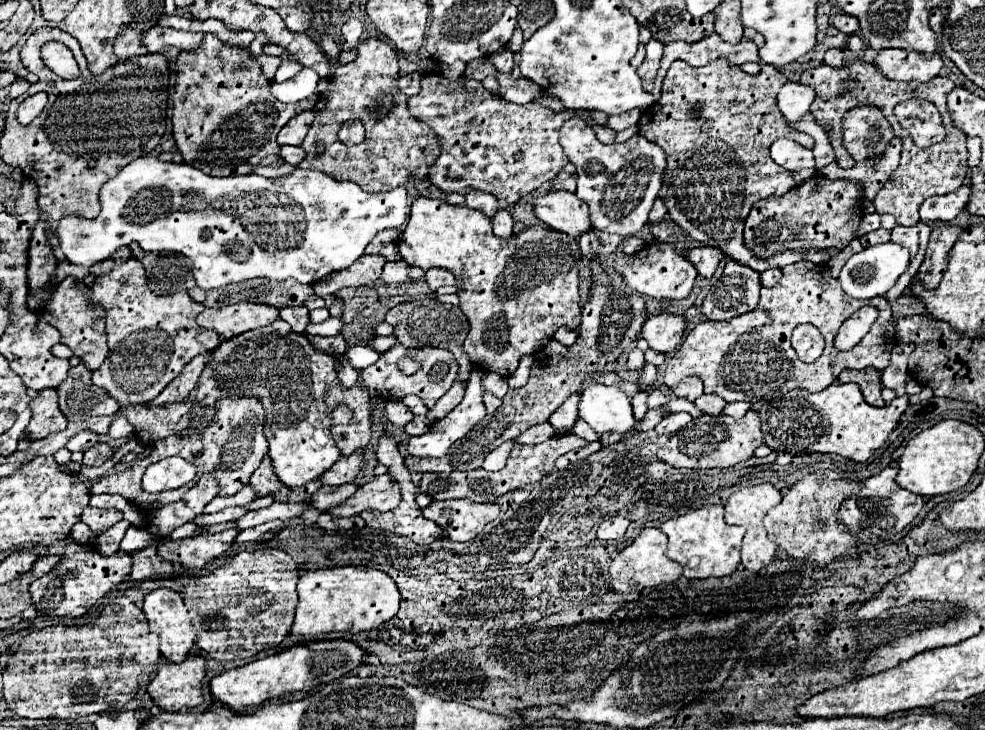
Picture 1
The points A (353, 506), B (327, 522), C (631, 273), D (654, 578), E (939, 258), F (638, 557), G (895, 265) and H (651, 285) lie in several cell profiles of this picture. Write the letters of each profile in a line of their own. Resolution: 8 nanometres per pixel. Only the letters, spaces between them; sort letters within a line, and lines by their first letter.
A
B
C H
D F
E
G

